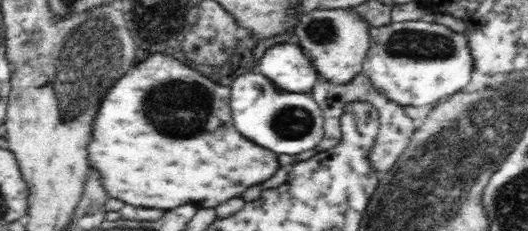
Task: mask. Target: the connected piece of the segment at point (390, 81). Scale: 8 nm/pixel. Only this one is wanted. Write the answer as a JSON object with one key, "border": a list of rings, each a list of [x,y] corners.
{"border":[[[392,21],[369,28],[369,48],[361,73],[389,103],[426,107],[439,103],[470,83],[471,59],[465,37],[437,22]]]}

